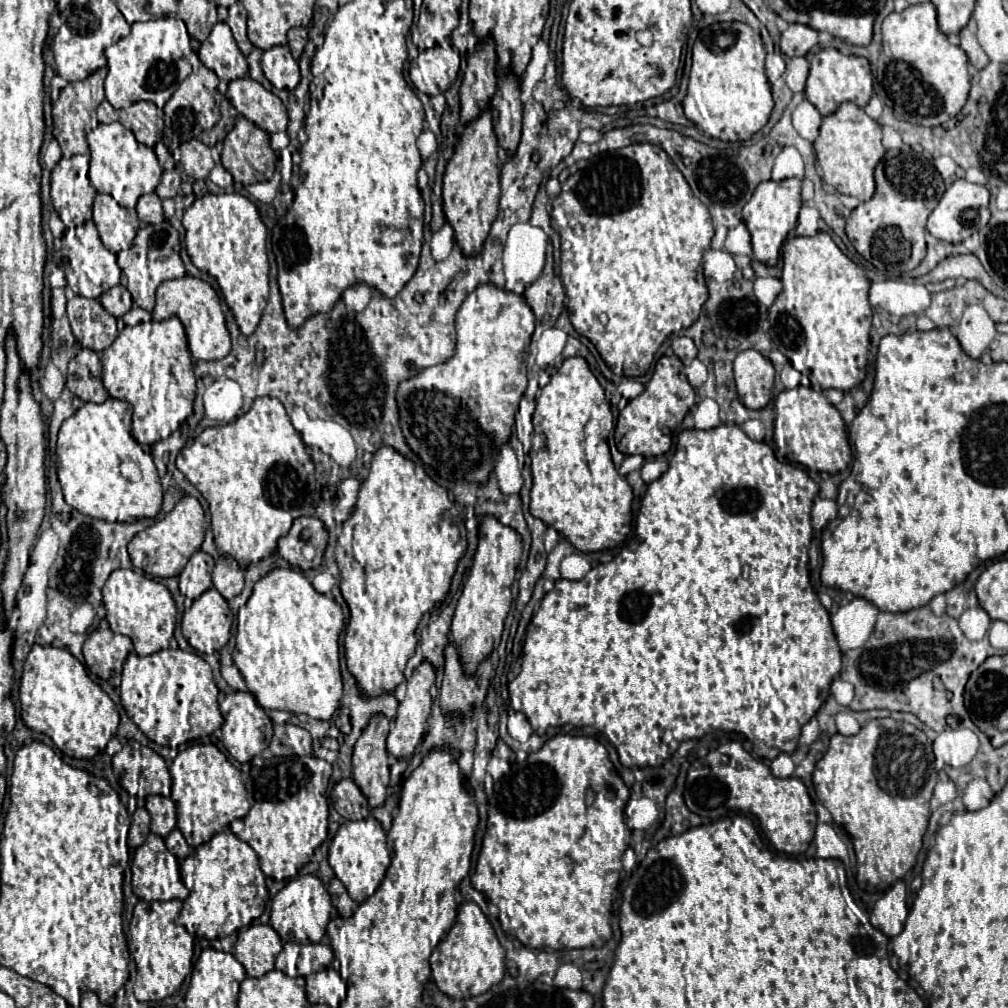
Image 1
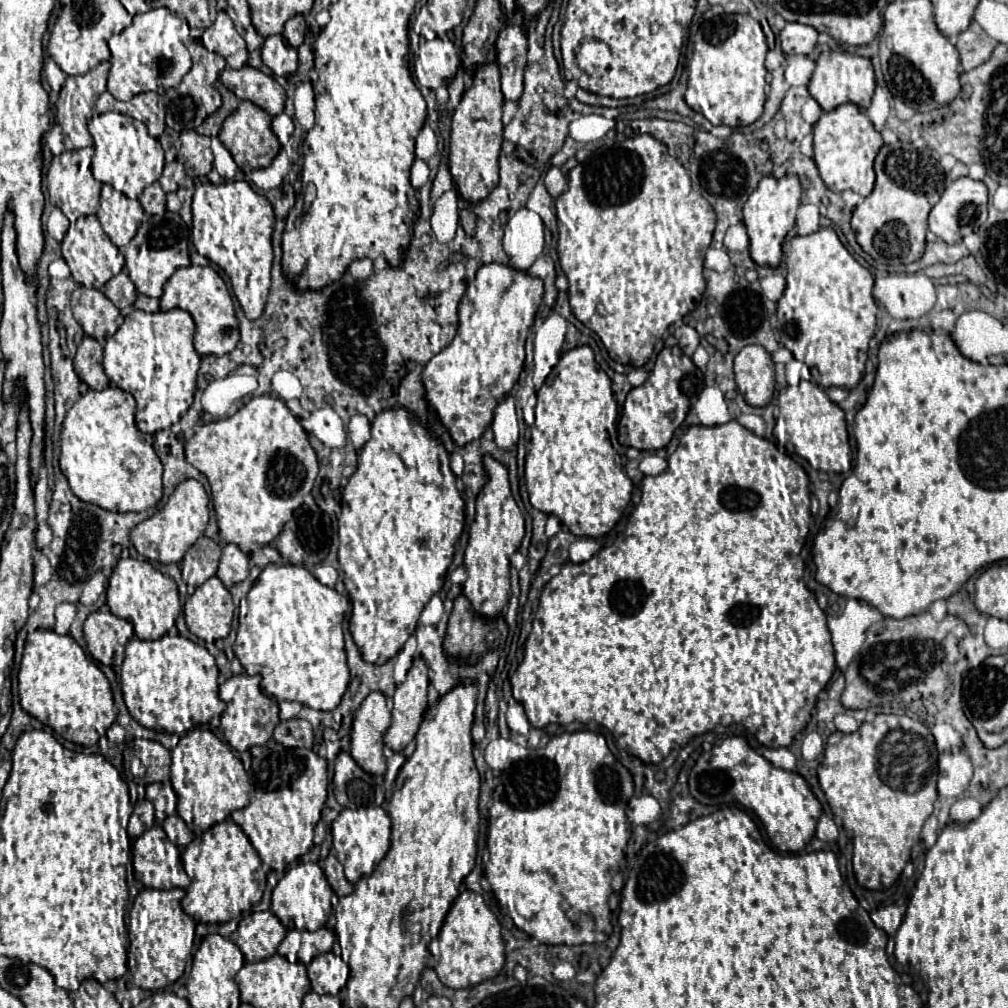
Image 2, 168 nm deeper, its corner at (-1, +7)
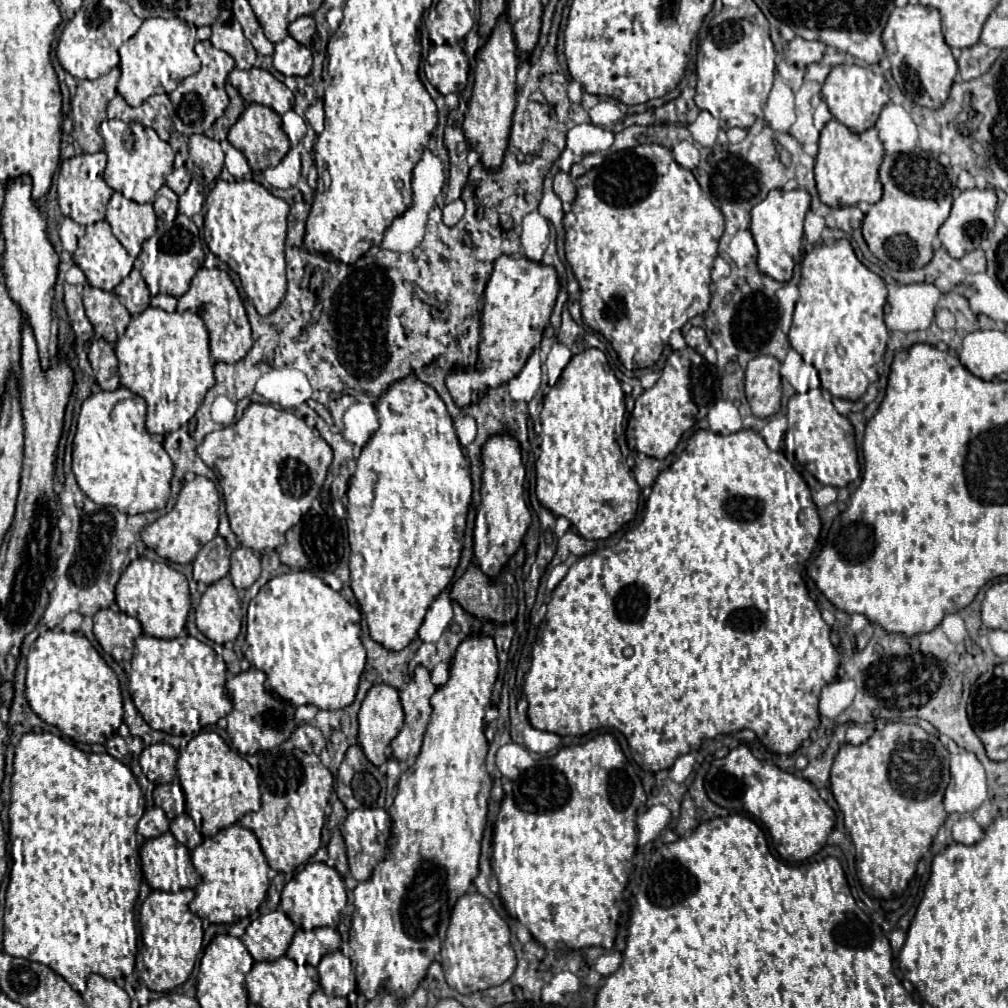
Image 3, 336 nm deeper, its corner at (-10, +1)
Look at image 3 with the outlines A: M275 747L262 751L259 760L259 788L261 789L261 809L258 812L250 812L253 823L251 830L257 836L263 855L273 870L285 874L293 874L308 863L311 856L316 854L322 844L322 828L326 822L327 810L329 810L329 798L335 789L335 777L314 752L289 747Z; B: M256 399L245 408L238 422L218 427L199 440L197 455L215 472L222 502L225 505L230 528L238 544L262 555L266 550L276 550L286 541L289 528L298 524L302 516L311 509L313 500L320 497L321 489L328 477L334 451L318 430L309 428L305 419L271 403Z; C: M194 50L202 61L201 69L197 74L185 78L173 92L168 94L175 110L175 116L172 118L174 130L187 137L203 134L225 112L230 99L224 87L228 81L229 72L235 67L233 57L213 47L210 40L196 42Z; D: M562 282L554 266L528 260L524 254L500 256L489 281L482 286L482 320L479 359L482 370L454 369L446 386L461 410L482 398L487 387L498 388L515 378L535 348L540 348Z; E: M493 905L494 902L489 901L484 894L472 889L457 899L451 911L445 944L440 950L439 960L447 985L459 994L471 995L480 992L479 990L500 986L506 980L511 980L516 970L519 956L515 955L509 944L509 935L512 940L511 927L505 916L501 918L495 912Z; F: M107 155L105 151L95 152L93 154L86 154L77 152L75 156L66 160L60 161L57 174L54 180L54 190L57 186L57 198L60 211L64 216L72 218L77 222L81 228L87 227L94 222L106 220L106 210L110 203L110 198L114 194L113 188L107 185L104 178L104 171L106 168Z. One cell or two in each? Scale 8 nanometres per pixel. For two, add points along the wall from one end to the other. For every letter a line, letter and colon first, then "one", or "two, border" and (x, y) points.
A: one
B: one
C: one
D: one
E: one
F: one

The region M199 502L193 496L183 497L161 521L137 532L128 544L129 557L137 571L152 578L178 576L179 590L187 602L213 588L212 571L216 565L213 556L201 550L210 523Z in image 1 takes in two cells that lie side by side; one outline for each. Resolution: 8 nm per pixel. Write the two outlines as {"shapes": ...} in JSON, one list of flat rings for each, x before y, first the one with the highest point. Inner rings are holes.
{"shapes":[[[185,496,175,504,172,511,137,535,129,542,128,553,132,565,152,578,172,578,179,576,186,562,194,553,201,550,209,529,209,519,203,512,203,507,197,498]],[[203,550,197,551,189,558,178,576,179,590,187,602,197,599,213,588,212,571,215,565,213,556]]]}

